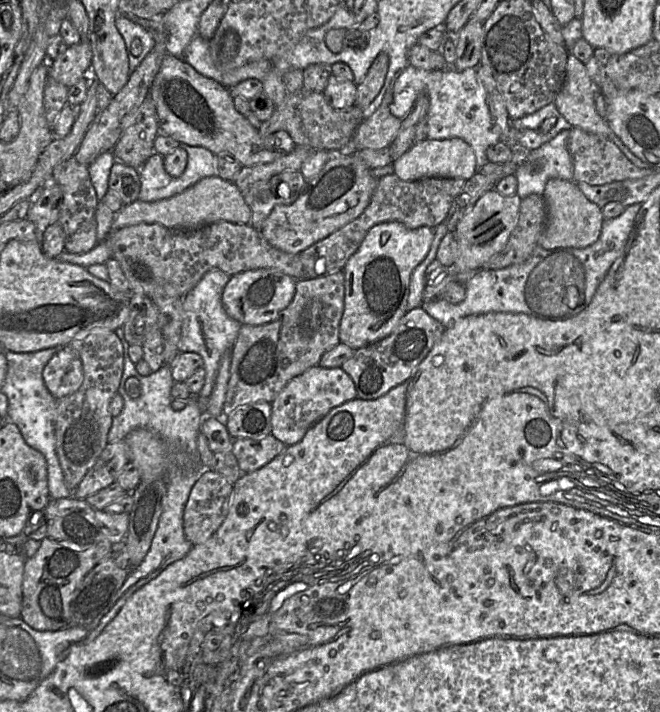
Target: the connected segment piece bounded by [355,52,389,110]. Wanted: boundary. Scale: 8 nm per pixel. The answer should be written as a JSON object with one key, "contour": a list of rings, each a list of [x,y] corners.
{"contour":[[[380,52],[371,64],[362,83],[357,85],[355,105],[361,110],[367,108],[379,94],[388,71],[389,55]]]}

